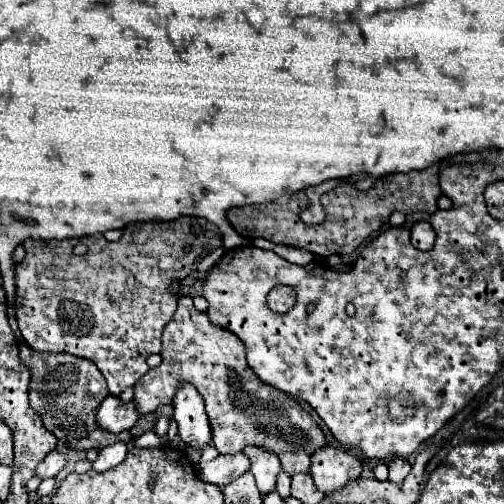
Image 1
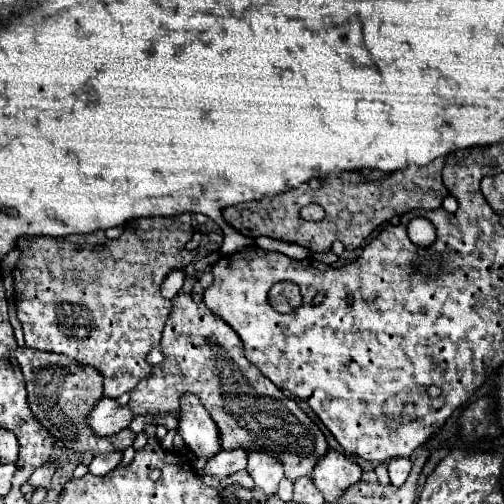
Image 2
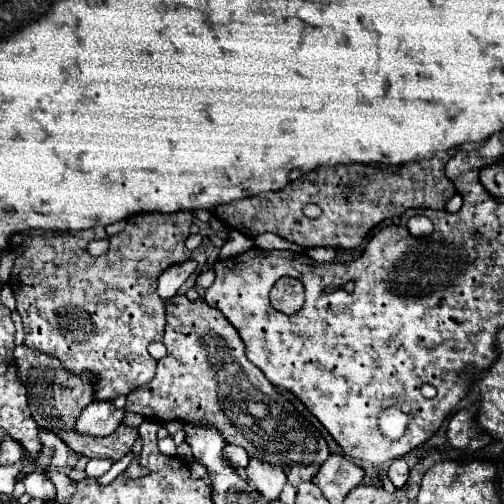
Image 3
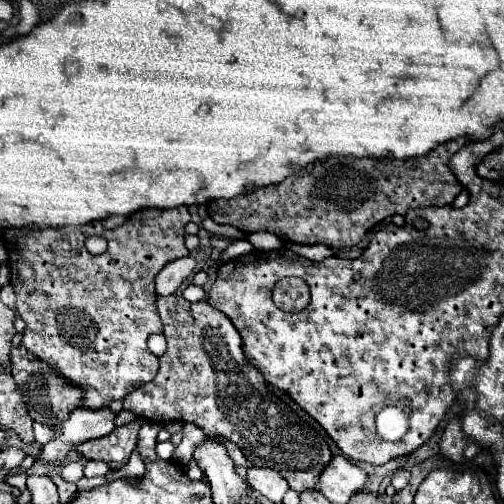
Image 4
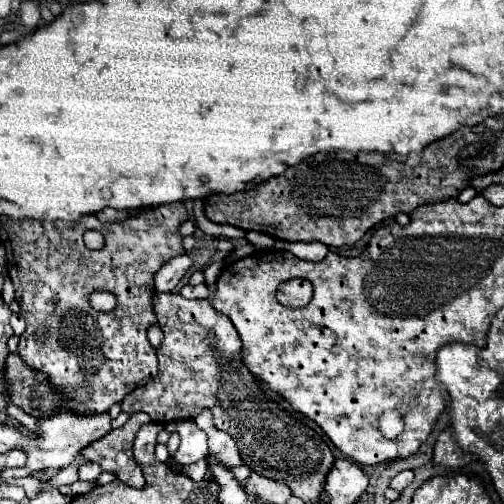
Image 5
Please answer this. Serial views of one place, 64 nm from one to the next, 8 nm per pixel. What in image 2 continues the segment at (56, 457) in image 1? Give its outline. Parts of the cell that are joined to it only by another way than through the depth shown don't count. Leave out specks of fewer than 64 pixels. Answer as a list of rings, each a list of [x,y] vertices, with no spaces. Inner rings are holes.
[[[48,462],[48,464],[40,466],[40,468],[28,478],[28,484],[32,484],[34,490],[38,490],[38,488],[50,488],[52,474],[54,474],[54,464]]]

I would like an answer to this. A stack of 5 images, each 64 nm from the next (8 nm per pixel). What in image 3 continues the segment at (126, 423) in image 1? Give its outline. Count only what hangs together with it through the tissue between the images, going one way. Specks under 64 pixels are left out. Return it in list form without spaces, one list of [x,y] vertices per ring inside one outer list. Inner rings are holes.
[[[92,402],[76,418],[74,432],[88,436],[112,434],[124,418],[124,410],[116,410],[112,402]]]

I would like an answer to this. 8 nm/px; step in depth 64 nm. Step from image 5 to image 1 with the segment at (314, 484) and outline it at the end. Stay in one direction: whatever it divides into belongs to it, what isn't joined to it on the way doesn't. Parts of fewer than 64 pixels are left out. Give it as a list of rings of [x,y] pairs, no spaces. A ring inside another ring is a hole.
[[[180,296],[178,308],[162,334],[162,364],[148,370],[134,386],[138,414],[156,412],[158,406],[172,404],[174,392],[188,382],[198,388],[206,402],[212,424],[212,444],[220,454],[235,454],[252,444],[276,452],[288,476],[310,472],[310,456],[326,444],[324,432],[312,416],[288,394],[264,384],[246,362],[240,338],[226,328],[214,326],[206,312],[194,308],[192,298]]]

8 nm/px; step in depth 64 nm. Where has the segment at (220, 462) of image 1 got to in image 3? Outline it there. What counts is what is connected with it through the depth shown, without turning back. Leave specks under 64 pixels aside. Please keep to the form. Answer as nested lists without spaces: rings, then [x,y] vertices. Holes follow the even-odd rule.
[[[226,444],[226,448],[224,448],[224,458],[226,458],[234,468],[238,468],[238,466],[248,466],[248,460],[250,460],[244,448],[232,446],[232,444]]]

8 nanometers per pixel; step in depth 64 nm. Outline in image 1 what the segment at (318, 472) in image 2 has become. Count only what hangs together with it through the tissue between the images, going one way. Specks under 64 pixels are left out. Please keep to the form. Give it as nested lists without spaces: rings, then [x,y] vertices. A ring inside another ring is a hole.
[[[326,444],[322,450],[312,454],[310,474],[316,488],[324,496],[340,490],[344,484],[348,484],[348,480],[360,478],[360,472],[362,464],[350,450]]]

